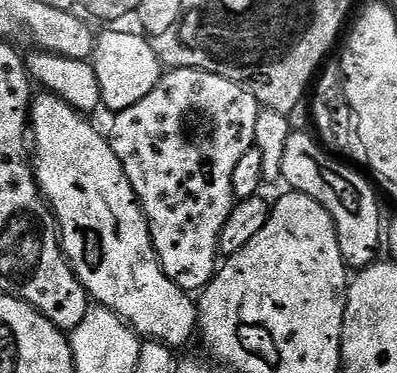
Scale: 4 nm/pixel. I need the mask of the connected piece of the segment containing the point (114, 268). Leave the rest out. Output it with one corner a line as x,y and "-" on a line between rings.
42,94
42,97
35,99
30,105
29,127
32,129
32,167
34,169
34,179
38,182
38,189
42,191
42,199
46,201
51,213
53,223
56,225
56,231
62,246
62,252
66,256
66,260
72,266
72,270
76,274
76,278
84,286
87,296
95,305
112,310
116,315
130,325
139,337
146,340
156,340
160,344
166,345
171,350
179,350
190,339
195,339
197,309
193,299
182,289
177,288
173,282
164,274
164,270
158,264
158,259
154,253
154,247
150,241
150,231
146,225
146,215
143,214
141,206
138,204
137,198
134,196
132,186
128,182
128,178
124,174
124,170
120,166
120,162
116,158
116,154
110,148
109,139
105,135
102,136
89,124
87,117
81,112
75,112
74,109
67,106
59,96

